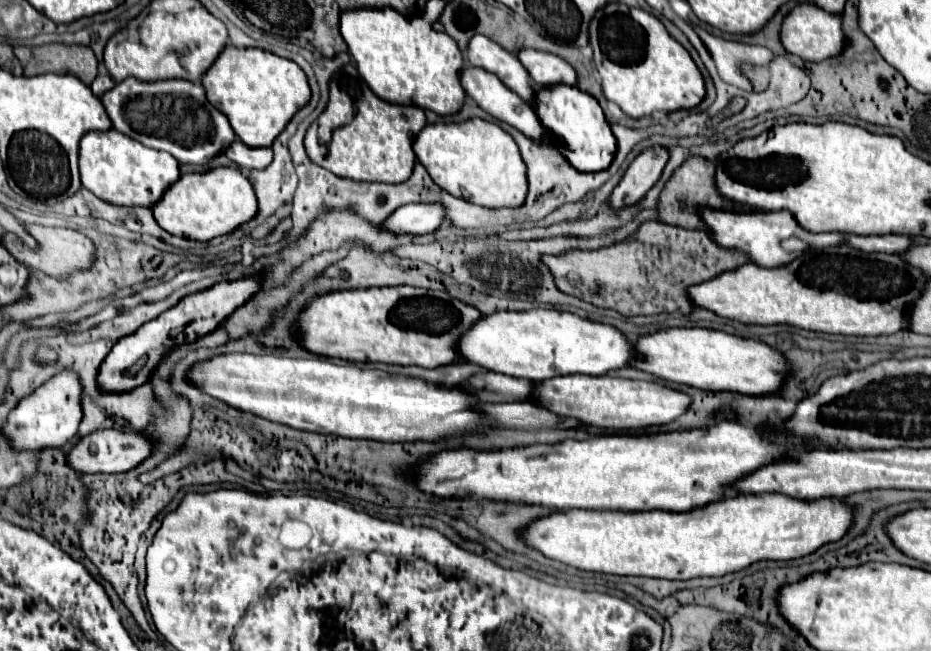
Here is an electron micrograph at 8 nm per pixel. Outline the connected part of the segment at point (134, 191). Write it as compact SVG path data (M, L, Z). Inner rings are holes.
M116 129L86 133L80 141L78 167L82 185L96 197L116 205L152 207L180 177L180 169L174 157L156 149L146 149L138 141L118 133Z

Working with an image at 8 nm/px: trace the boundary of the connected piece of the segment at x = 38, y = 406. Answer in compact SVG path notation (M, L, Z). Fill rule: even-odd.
M62 371L38 389L34 389L28 397L22 397L18 405L8 413L6 423L2 427L8 443L18 451L40 451L46 447L64 447L78 433L78 425L82 419L80 409L80 393L82 385L76 373Z

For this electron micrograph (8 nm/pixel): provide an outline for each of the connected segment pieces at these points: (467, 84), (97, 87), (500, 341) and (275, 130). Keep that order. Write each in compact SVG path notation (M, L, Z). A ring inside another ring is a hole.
M468 67L468 69L462 69L460 73L460 85L462 89L466 91L466 95L470 99L476 101L478 107L482 107L488 115L492 115L494 119L498 121L504 121L512 127L516 127L518 131L522 131L524 135L536 139L536 141L546 141L548 143L548 137L546 137L546 129L542 129L538 117L534 117L534 109L530 103L522 101L516 93L510 93L510 89L506 89L502 85L502 81L498 81L498 77L494 77L494 73L488 73L484 69L478 69L478 67Z
M98 75L94 81L92 81L92 85L90 85L90 89L92 89L92 93L94 95L102 95L102 93L106 93L106 89L112 89L116 83L112 81L112 77L110 75Z
M532 309L520 313L498 311L484 315L466 333L462 333L456 353L466 363L474 363L502 375L512 373L510 377L528 381L542 381L546 377L566 373L604 375L610 369L626 367L634 355L630 341L618 329L554 309Z
M228 45L214 65L204 73L202 77L202 87L206 89L208 101L228 117L236 137L250 145L250 147L270 147L274 137L286 127L286 123L292 119L292 115L308 103L310 99L310 87L306 81L304 71L290 59L282 59L274 53L262 51L262 49L238 49Z

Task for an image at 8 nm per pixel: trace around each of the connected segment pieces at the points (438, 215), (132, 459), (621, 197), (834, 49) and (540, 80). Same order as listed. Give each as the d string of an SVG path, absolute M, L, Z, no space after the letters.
M412 203L396 209L390 219L384 221L384 227L392 233L410 233L422 235L436 231L446 217L444 205L432 203Z
M104 429L94 431L80 441L66 453L66 463L78 473L124 473L134 469L142 459L146 459L152 451L150 441L140 433L122 433L118 429Z
M652 145L644 149L626 169L620 183L614 187L610 195L612 207L626 207L638 203L646 191L658 181L664 165L668 161L668 149L662 145Z
M810 3L796 5L782 21L780 41L788 53L798 55L804 61L824 61L828 57L834 57L842 51L842 45L844 45L840 15L830 15Z
M522 49L518 53L518 59L538 87L556 85L556 83L576 85L576 71L572 69L570 63L566 63L558 55L536 49Z

